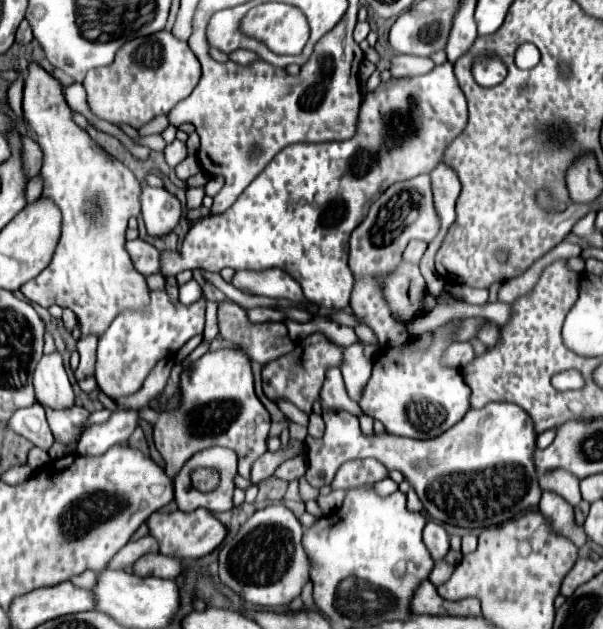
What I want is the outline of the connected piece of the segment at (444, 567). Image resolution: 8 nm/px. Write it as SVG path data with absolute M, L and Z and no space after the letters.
M444 560L437 561L432 568L432 572L430 572L430 582L434 584L434 586L440 586L442 582L446 582L448 578L450 578L450 574L454 572L454 566L448 564Z

